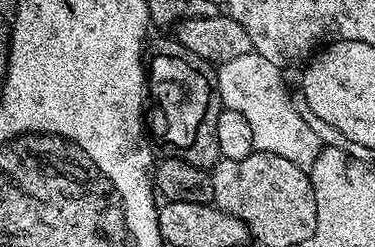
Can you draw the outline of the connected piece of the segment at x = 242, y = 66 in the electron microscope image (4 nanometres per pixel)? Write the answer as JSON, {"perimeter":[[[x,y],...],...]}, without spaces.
{"perimeter":[[[251,53],[244,57],[232,57],[232,61],[221,64],[216,71],[218,98],[223,108],[236,110],[248,121],[252,129],[254,150],[276,153],[288,157],[292,165],[309,169],[323,149],[323,143],[316,133],[308,129],[308,121],[300,117],[294,108],[294,100],[286,93],[286,83],[282,80],[283,72],[268,57]]]}

